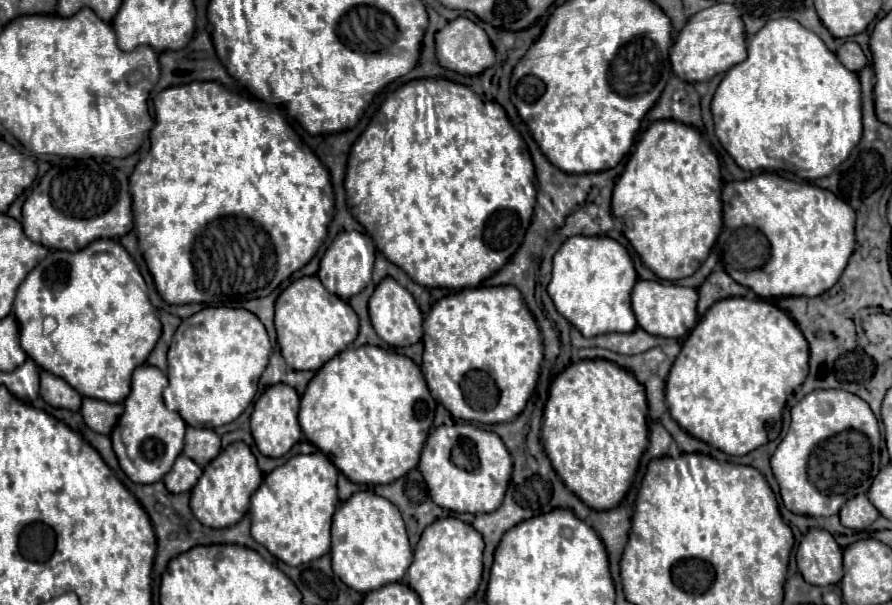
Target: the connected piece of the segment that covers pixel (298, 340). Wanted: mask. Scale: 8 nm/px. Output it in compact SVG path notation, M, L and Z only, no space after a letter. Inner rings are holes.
M302 276L302 278L294 280L286 290L282 290L282 294L276 300L274 326L276 326L280 352L292 370L318 370L318 368L322 368L332 356L346 350L354 342L354 338L358 336L358 316L352 310L352 306L348 302L344 302L342 298L338 298L336 294L330 294L316 276Z

